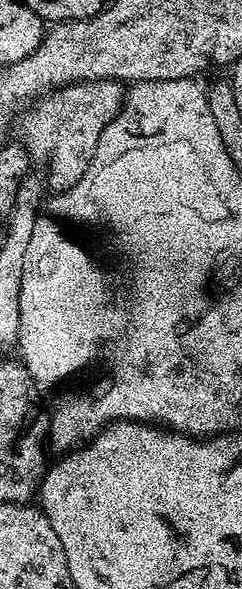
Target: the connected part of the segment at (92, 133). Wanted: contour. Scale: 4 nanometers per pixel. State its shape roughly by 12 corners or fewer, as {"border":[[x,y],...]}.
{"border":[[114,79],[71,87],[23,127],[45,183],[68,191],[113,118]]}

